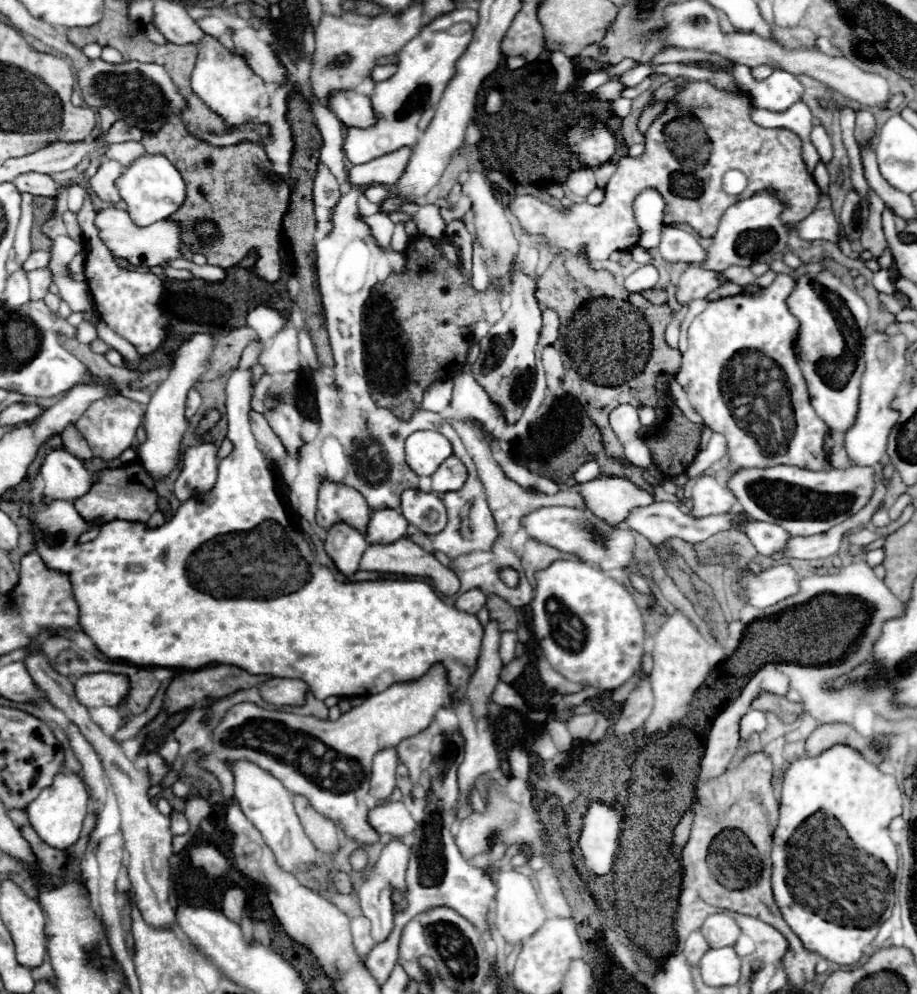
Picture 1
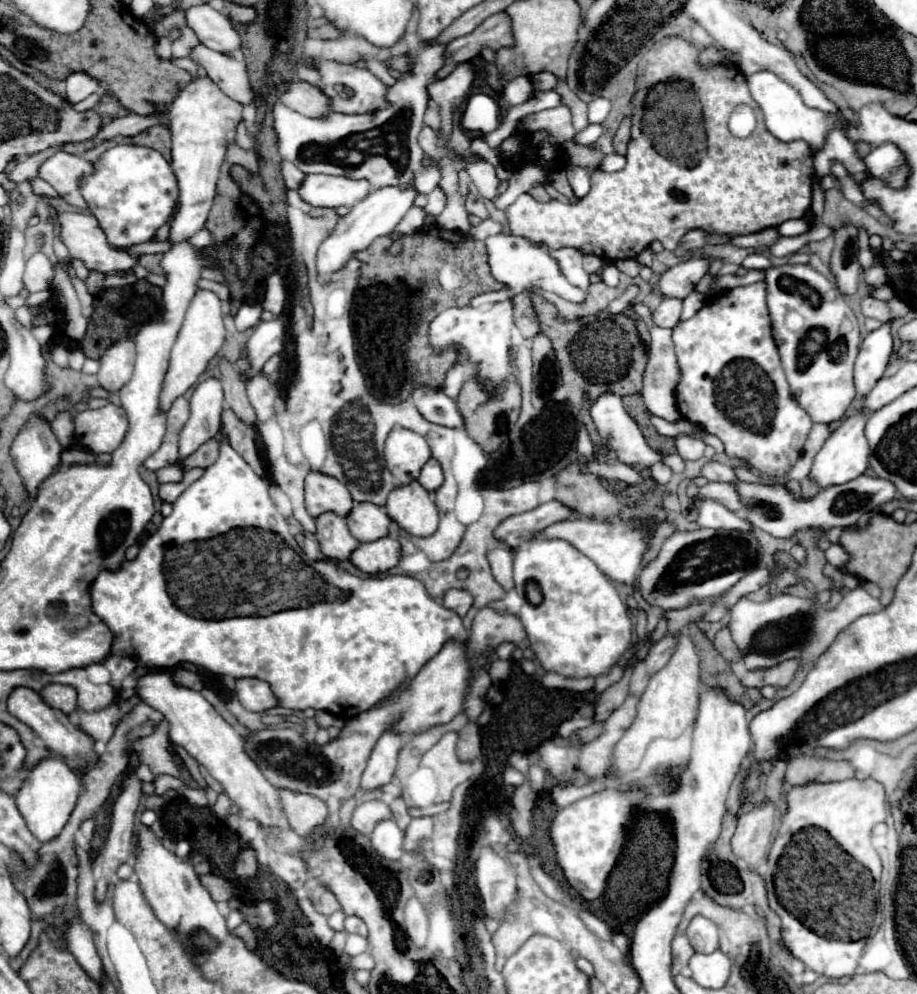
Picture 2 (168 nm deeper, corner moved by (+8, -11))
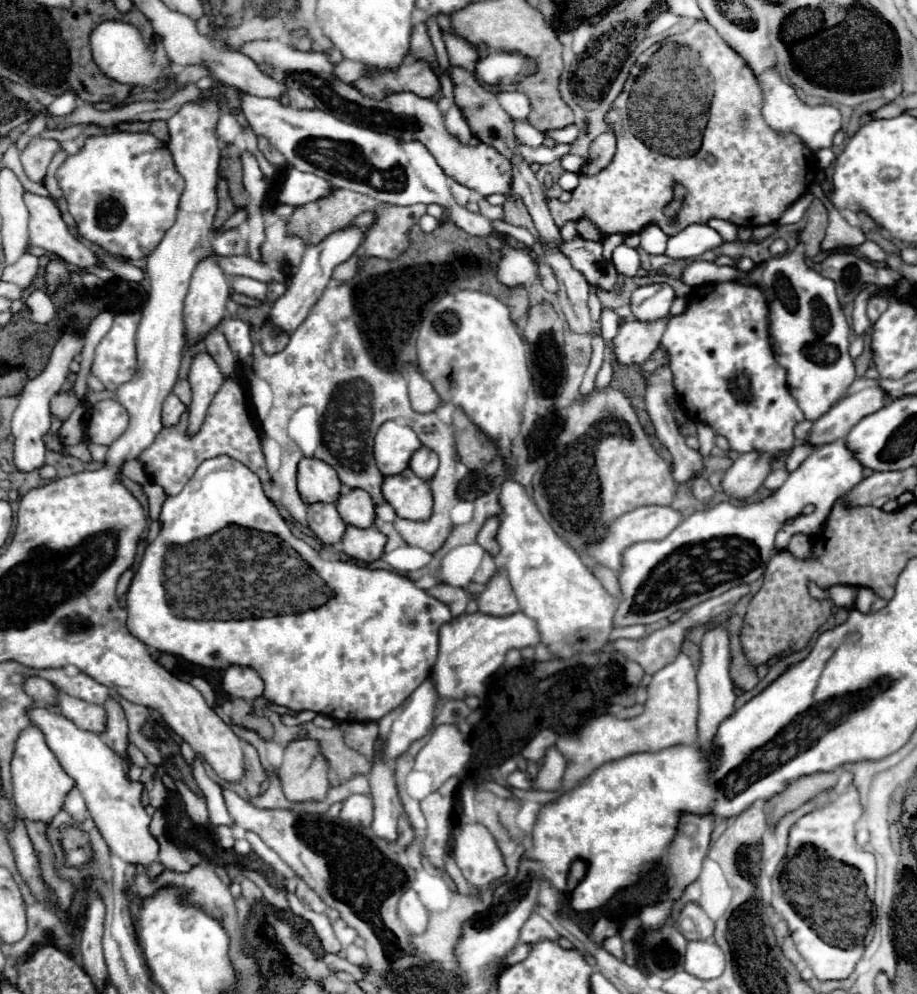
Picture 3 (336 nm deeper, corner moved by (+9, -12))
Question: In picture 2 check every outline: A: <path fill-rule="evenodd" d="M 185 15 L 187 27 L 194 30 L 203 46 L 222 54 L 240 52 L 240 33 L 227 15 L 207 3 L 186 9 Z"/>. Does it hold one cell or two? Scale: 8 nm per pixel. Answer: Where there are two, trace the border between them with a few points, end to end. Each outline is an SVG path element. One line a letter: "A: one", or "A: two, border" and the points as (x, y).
A: one

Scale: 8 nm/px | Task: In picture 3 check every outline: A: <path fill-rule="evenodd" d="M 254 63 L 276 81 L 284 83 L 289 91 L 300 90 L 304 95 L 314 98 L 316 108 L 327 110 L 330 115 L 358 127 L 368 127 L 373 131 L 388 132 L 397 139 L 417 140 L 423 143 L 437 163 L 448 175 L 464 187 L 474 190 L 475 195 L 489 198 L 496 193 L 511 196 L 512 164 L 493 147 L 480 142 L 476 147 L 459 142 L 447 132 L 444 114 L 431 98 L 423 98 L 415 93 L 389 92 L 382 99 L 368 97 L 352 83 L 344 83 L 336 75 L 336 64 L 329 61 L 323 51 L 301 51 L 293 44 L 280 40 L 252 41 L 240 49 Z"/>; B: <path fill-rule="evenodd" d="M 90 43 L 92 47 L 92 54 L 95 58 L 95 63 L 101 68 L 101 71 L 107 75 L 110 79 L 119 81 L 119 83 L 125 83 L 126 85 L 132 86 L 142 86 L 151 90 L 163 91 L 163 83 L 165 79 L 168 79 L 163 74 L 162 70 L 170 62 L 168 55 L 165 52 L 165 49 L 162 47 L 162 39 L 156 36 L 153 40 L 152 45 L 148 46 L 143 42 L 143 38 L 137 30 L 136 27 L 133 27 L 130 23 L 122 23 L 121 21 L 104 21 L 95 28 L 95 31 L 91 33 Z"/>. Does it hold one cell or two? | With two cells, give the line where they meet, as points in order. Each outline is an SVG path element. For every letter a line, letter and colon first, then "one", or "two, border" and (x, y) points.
A: one
B: one

